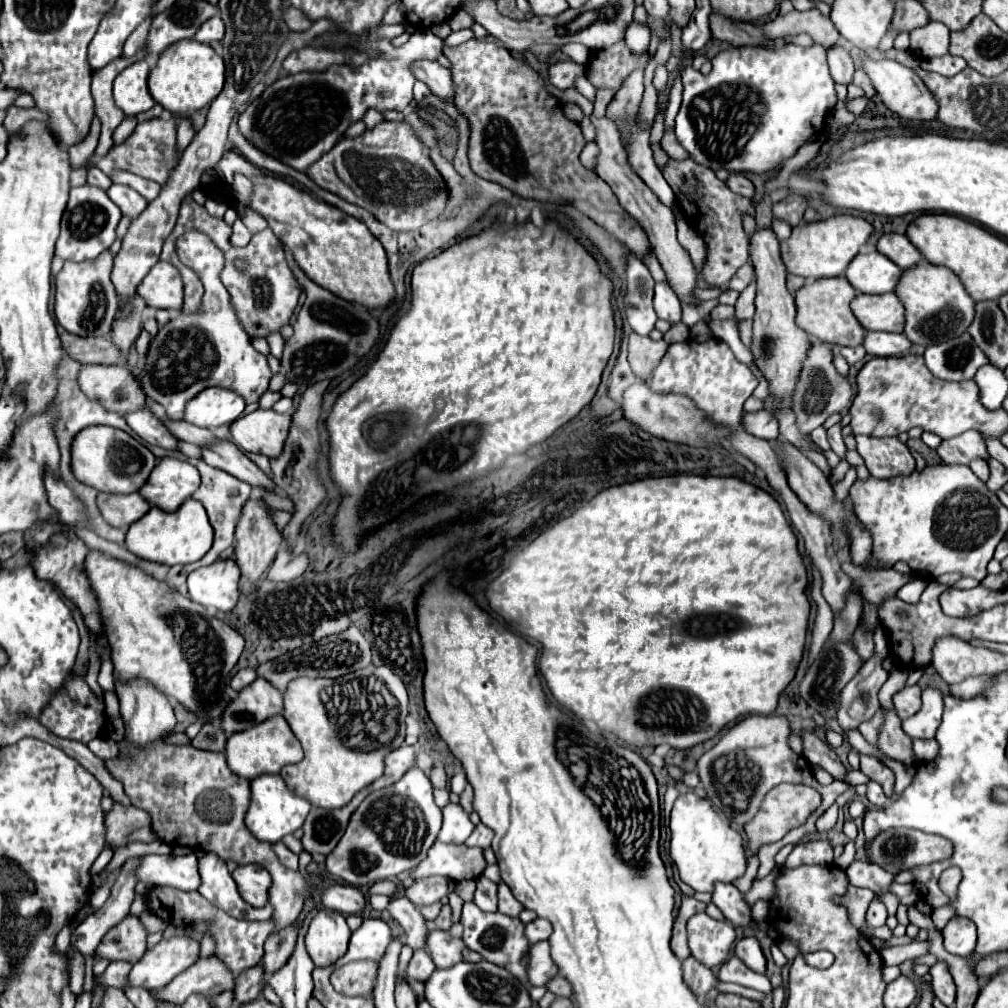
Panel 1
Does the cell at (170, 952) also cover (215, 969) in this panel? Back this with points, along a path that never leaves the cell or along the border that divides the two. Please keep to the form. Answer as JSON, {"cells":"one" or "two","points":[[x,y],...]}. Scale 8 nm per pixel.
{"cells":"two","points":[[154,993],[168,986],[169,982],[173,981],[173,978],[187,970],[198,958]]}

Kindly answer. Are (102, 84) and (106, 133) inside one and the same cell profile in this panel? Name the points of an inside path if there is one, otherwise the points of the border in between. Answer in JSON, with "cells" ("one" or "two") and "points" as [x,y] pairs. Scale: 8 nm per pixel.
{"cells":"one","points":[[105,120]]}

